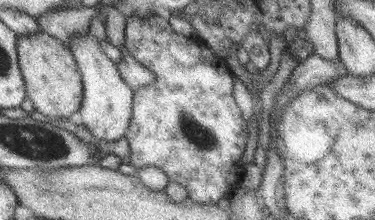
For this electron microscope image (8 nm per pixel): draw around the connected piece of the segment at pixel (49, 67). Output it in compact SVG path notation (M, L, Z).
M40 30L34 35L19 34L19 54L21 55L21 66L27 80L29 100L35 104L35 109L38 112L50 117L52 120L61 120L63 118L70 119L74 113L82 110L86 93L85 82L79 61L70 46L66 45L62 39Z

